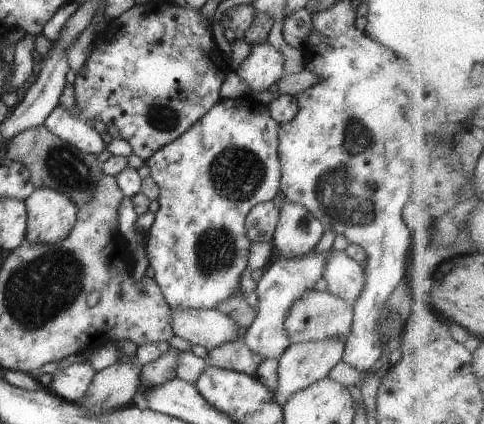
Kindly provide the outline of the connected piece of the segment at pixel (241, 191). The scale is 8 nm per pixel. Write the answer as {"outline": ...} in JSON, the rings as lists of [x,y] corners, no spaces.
{"outline":[[[245,95],[237,99],[222,99],[209,110],[204,113],[183,135],[176,137],[174,141],[164,145],[158,149],[149,159],[146,159],[145,165],[150,170],[149,177],[158,187],[158,211],[154,215],[154,220],[145,237],[144,251],[146,251],[146,259],[149,267],[154,270],[154,283],[158,285],[158,289],[162,293],[166,304],[170,308],[176,310],[192,310],[192,309],[213,309],[216,308],[222,301],[229,299],[236,294],[239,289],[239,280],[243,270],[247,267],[247,258],[249,257],[250,241],[246,238],[244,230],[244,221],[249,210],[259,202],[272,200],[279,190],[280,165],[277,159],[277,128],[276,124],[269,116],[268,109],[265,105],[255,102]]]}

